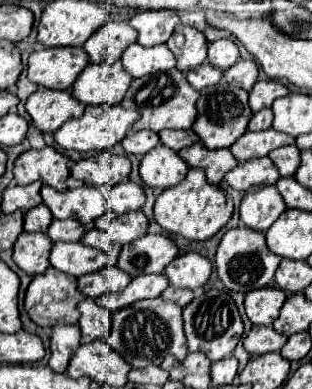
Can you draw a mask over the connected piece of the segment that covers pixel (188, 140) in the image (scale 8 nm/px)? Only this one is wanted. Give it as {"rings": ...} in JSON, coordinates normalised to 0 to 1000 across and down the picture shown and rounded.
{"rings":[[[526,332],[506,342],[513,347],[513,362],[558,383],[558,388],[577,388],[583,378],[603,378],[603,373],[622,373],[635,368],[635,347],[615,337],[615,332],[596,332],[596,337],[571,337],[571,332]]]}

